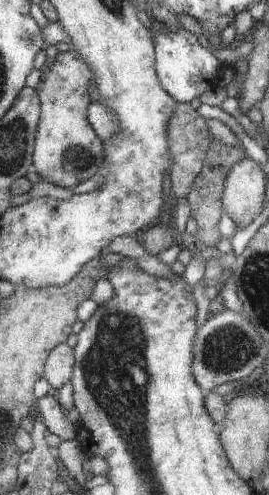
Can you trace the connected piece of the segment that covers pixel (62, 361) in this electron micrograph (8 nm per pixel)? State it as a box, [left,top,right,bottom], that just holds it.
[43,344,74,392]

